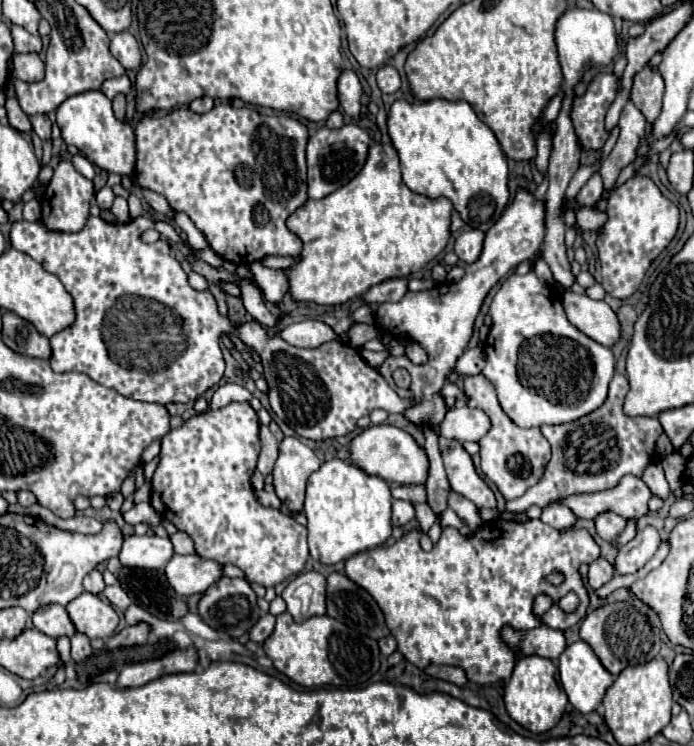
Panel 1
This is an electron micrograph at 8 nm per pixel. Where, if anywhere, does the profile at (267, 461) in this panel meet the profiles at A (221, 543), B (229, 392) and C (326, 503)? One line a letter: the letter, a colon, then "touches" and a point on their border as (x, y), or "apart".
A: touches (259, 447)
B: apart
C: apart

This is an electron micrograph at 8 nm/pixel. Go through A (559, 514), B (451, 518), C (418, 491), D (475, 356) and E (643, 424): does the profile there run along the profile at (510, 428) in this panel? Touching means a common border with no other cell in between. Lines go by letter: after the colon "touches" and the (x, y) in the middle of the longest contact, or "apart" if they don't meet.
A: apart
B: apart
C: apart
D: touches (473, 375)
E: touches (544, 468)

